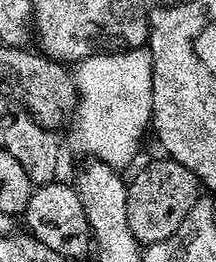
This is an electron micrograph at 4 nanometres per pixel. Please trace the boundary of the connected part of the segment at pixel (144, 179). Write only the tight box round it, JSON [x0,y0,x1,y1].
[128,158,200,245]

